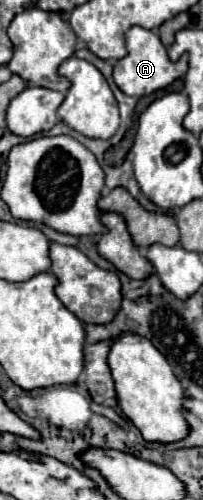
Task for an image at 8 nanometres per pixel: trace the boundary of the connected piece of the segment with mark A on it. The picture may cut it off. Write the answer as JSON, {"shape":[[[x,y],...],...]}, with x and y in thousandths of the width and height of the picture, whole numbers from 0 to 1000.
{"shape":[[[655,52],[626,68],[626,112],[576,120],[557,132],[557,160],[567,168],[635,192],[714,192],[764,180],[833,172],[852,160],[892,156],[921,144],[921,120],[892,116],[882,124],[842,124],[823,112],[823,96],[793,88],[783,72],[744,60],[695,52]]]}

